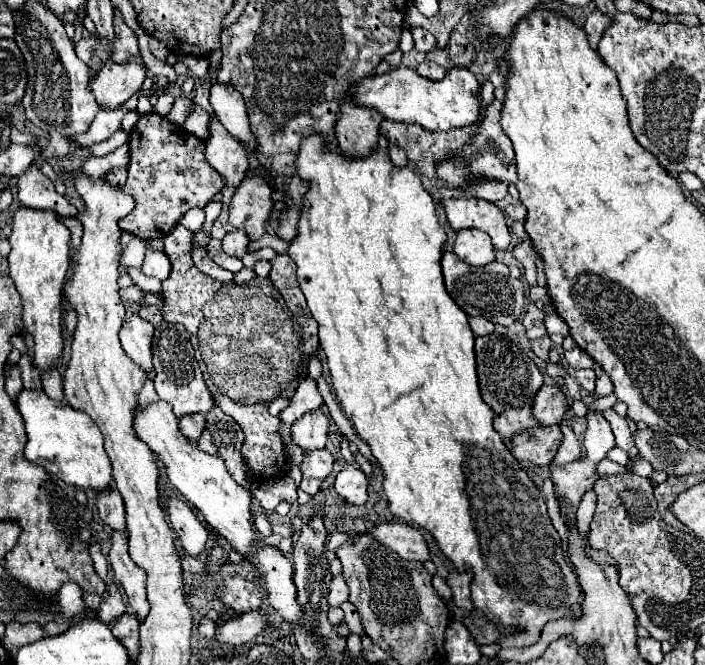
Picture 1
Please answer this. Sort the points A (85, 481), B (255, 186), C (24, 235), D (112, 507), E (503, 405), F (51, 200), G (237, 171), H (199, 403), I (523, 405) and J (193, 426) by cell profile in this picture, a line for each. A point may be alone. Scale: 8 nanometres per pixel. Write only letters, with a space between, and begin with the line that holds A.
A
B
C
D
E I
F
G
H
J

